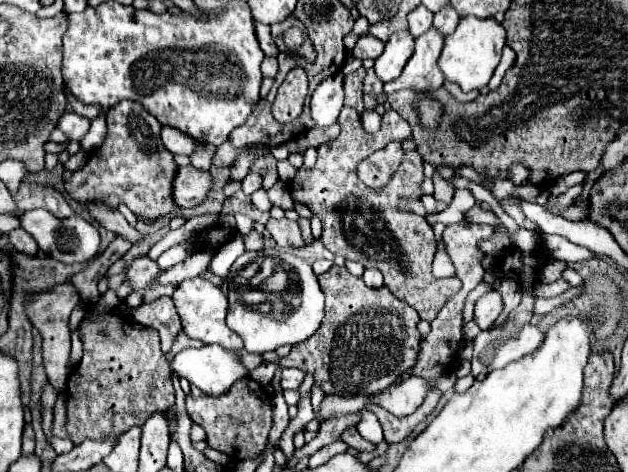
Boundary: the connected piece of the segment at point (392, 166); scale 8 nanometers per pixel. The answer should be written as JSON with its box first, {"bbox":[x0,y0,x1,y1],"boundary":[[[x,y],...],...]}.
{"bbox":[357,142,405,188],"boundary":[[[391,142],[383,150],[377,150],[369,158],[361,160],[357,166],[357,176],[365,186],[381,188],[397,172],[403,154],[405,152],[401,148],[401,142]]]}

